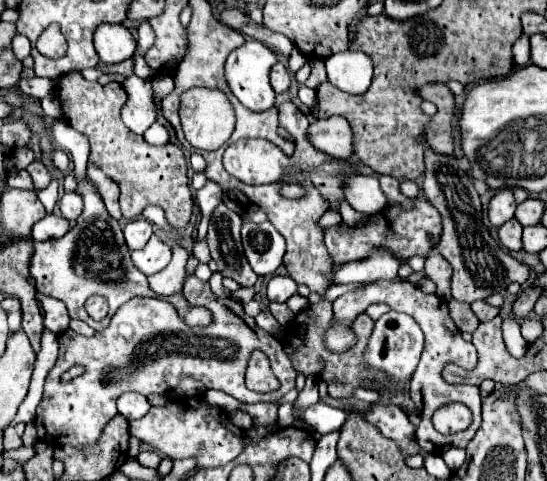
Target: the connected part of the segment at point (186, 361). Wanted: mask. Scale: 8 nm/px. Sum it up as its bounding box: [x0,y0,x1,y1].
[36,274,296,446]

